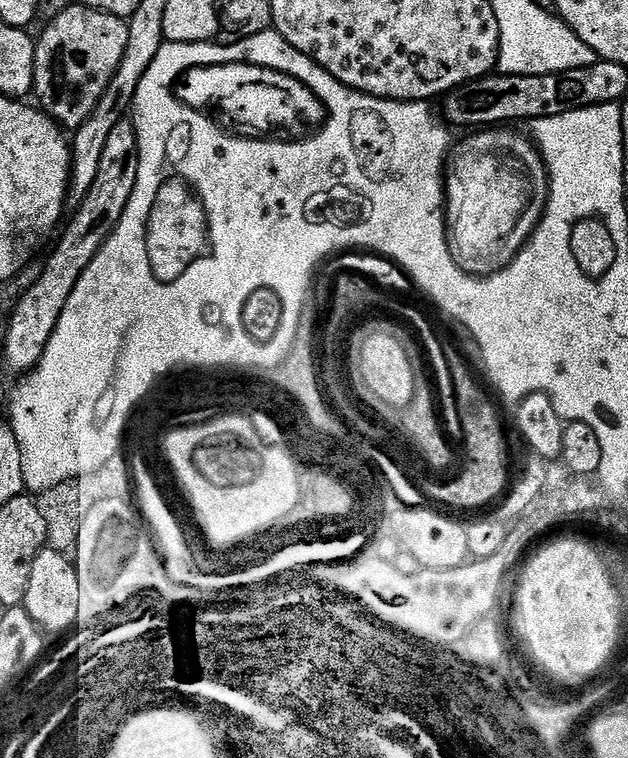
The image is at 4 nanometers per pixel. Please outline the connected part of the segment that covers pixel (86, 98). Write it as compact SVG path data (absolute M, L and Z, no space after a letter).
M76 2L62 10L43 31L36 40L35 99L40 99L39 107L61 128L81 128L94 114L102 94L106 94L106 86L110 86L122 62L122 54L126 54L128 25L121 17Z

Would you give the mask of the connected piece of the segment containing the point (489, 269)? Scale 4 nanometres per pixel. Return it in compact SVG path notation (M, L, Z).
M496 126L496 134L489 134L488 138L474 138L471 134L465 135L465 140L453 147L446 165L444 174L444 194L446 197L446 227L448 229L448 249L454 258L457 266L468 272L472 276L493 276L495 272L502 271L503 268L517 256L524 245L528 243L528 239L532 236L532 232L538 226L538 222L544 217L544 208L548 204L548 167L544 165L544 159L540 157L540 149L527 135L519 136L518 133L512 132L511 127Z

